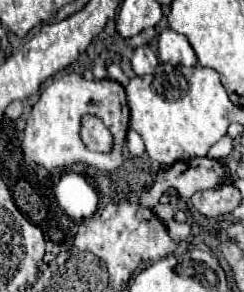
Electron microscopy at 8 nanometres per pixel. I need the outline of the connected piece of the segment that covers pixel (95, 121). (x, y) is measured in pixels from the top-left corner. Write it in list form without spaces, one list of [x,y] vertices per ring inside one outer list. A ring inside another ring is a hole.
[[[84,117],[82,121],[82,141],[90,151],[108,153],[112,149],[112,135],[102,125],[98,117]]]

